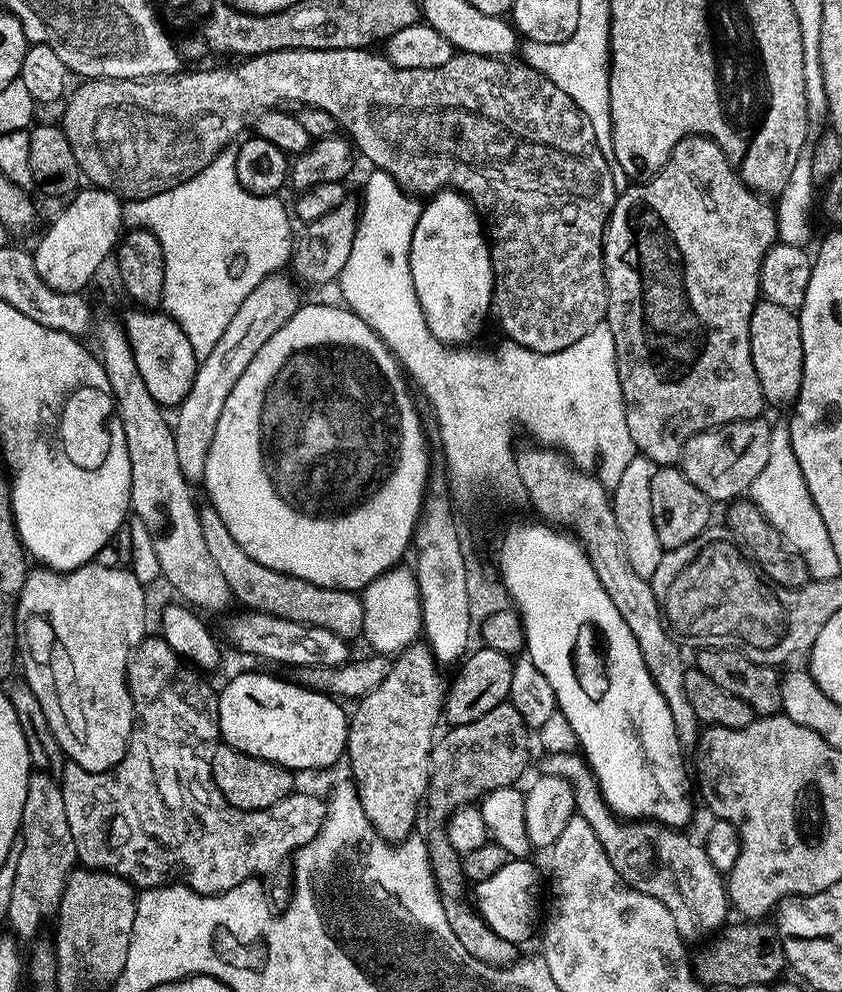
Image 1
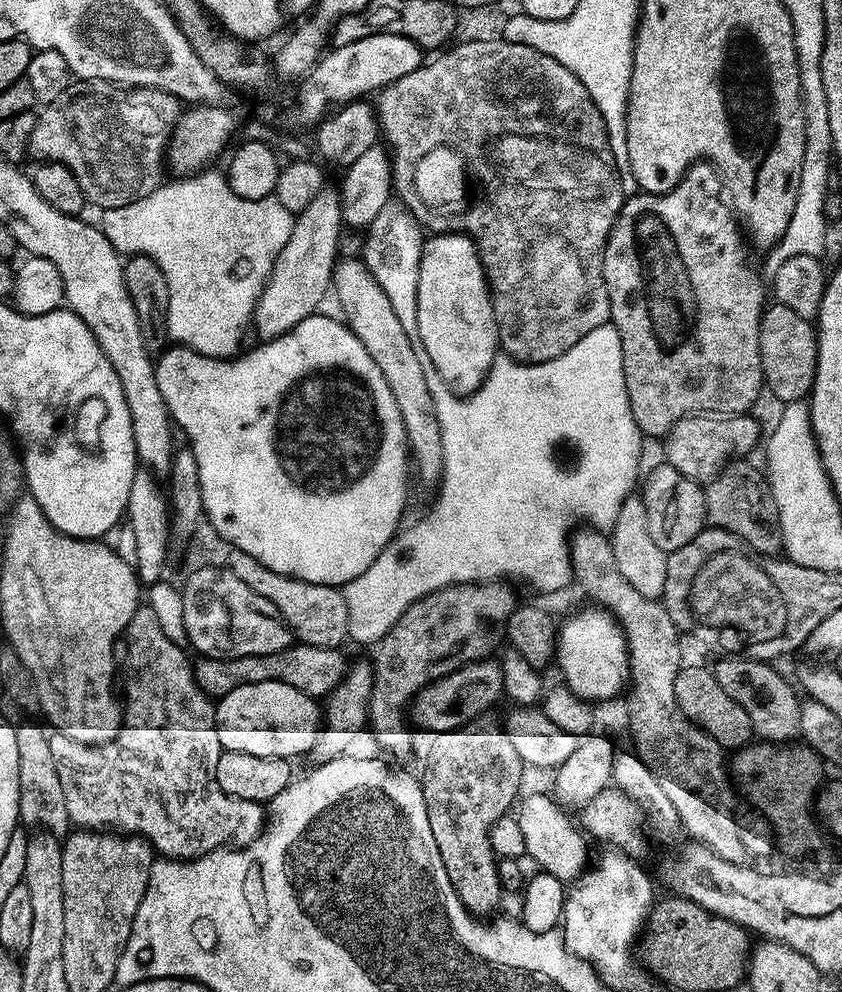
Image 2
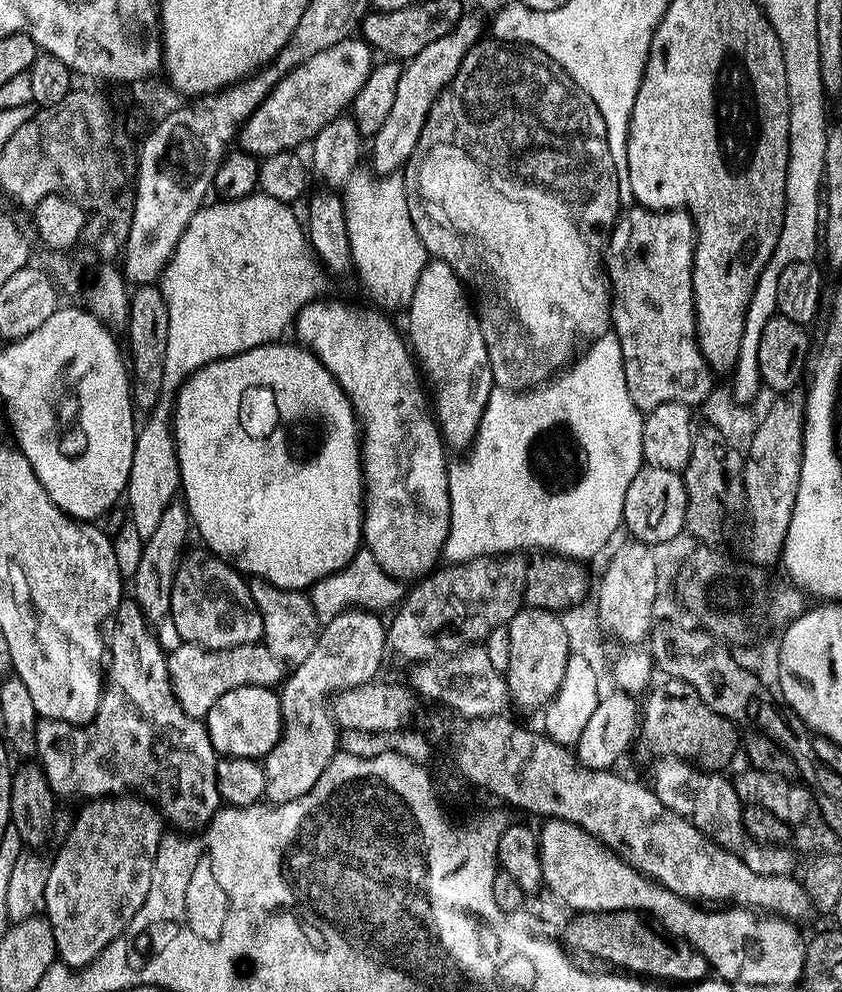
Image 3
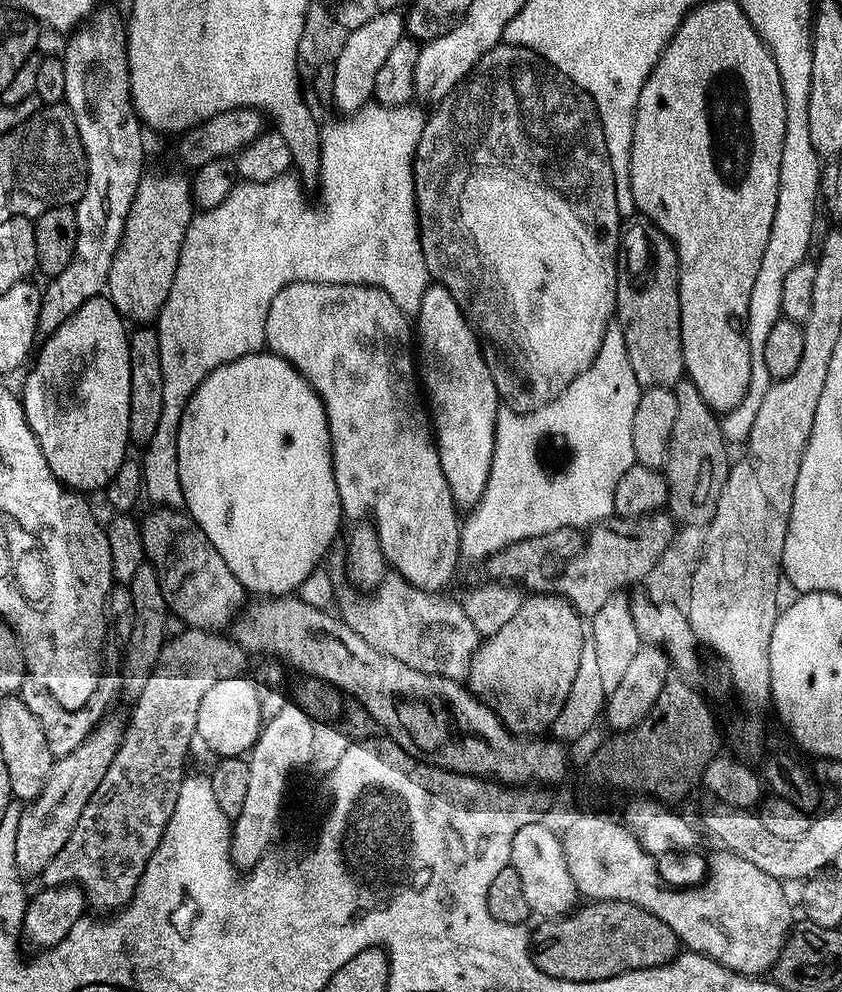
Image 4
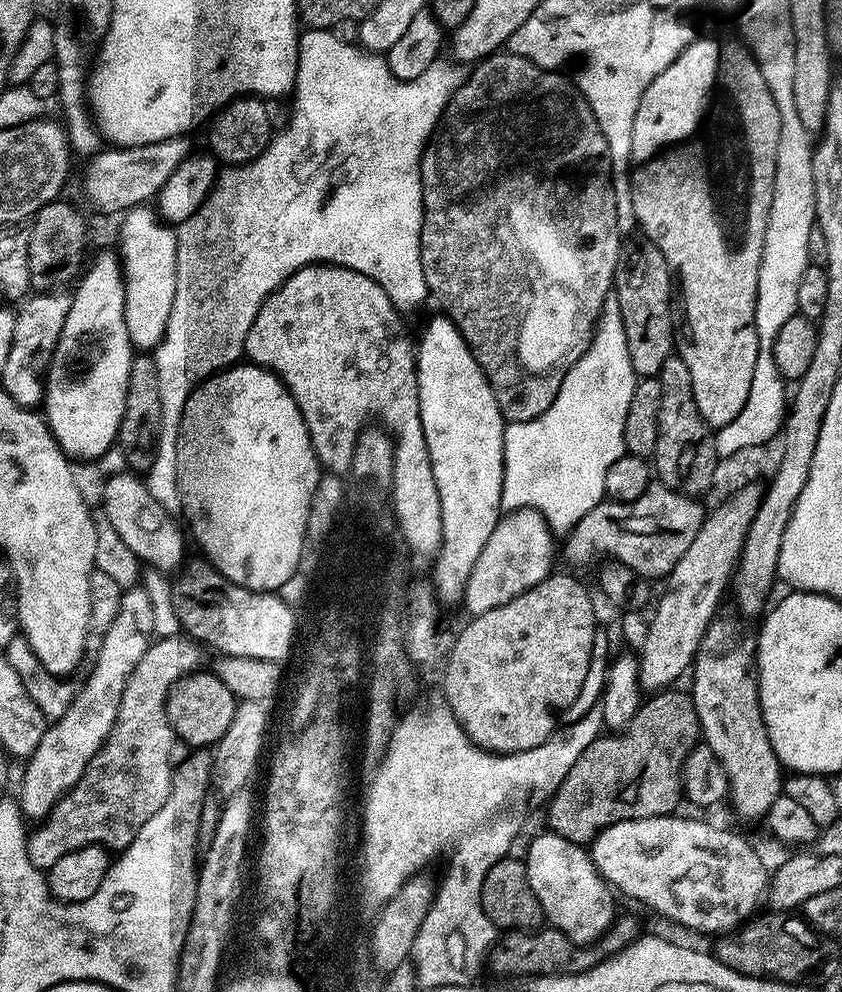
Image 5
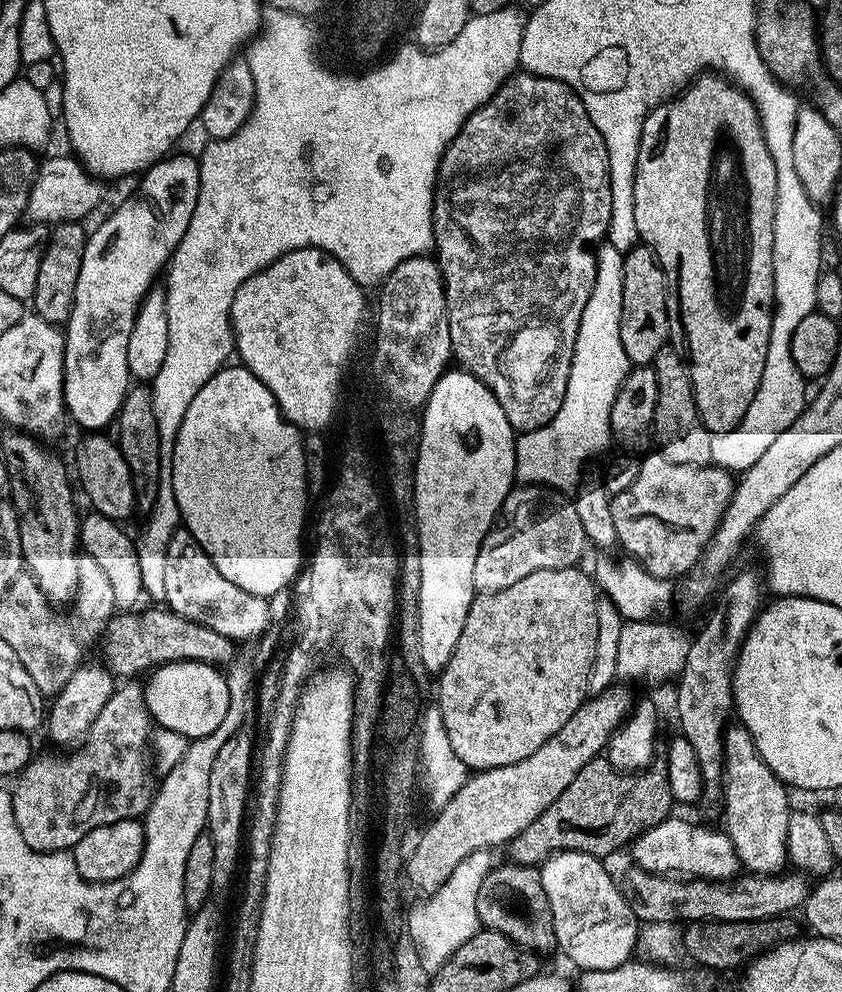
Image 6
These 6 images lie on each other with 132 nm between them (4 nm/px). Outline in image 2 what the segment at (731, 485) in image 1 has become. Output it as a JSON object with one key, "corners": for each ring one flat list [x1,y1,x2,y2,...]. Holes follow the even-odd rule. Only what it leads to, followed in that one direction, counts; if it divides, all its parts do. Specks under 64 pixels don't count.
{"corners":[[697,414,678,421,663,443,667,463,675,466,689,481,708,482,725,471,731,456,746,455,759,440,761,443,760,424,752,414]]}

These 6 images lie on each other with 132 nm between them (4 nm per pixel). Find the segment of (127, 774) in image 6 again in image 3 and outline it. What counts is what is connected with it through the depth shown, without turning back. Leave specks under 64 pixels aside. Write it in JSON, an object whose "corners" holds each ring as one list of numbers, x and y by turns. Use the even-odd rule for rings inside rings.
{"corners":[[263,642,239,644,229,648,203,648,197,644,177,643,177,648,167,653,172,689,186,714,195,720,204,720,214,702,235,688,258,686,275,689,285,679,286,665,270,654],[136,794,110,795,92,798,76,820,71,821,68,835,63,837,56,857,51,857,46,878,43,915,54,930,56,954,59,963,66,968,87,968,106,950,114,938,124,932,124,927,138,914,146,894,150,890,152,869,156,867,156,856,160,852,160,841,166,835,165,821,156,805]]}

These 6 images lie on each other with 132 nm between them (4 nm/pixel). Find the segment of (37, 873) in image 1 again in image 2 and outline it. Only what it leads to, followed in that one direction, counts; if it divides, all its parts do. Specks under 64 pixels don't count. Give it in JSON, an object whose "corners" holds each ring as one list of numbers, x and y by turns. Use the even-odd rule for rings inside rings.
{"corners":[[19,724,15,725,18,738,18,790,20,791,20,824,33,824,33,829,51,832,57,838,67,837,70,831,70,821,66,810,66,794,62,790,62,781,58,779,58,766,54,763,54,754,50,750,50,735,44,732,45,725]]}

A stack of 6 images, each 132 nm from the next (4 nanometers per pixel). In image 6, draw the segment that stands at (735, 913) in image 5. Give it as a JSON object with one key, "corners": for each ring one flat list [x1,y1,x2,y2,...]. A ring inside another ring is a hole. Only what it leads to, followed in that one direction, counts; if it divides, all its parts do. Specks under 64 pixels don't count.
{"corners":[[669,818,661,824,641,832,630,845,631,863,647,872,675,874,680,878,698,880,731,880,741,871,742,865,734,842,719,827,707,828,704,824,691,824,688,820]]}

